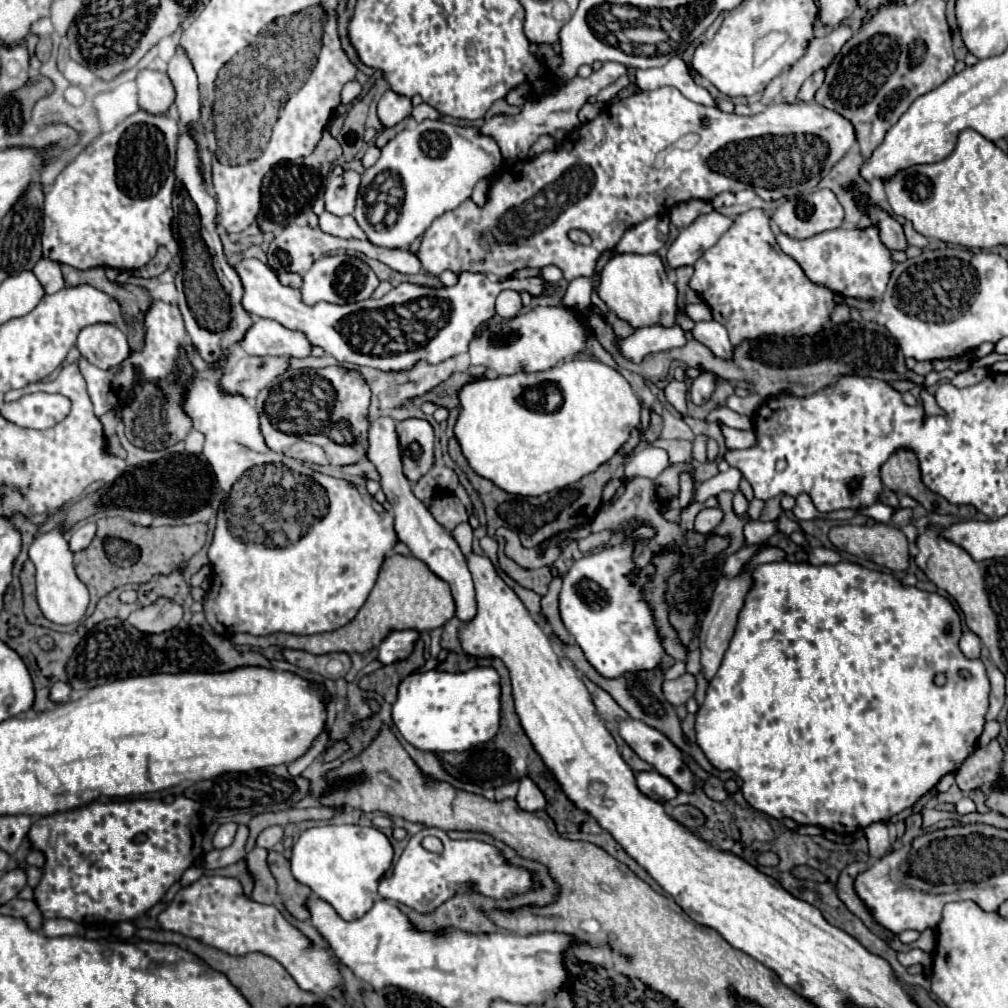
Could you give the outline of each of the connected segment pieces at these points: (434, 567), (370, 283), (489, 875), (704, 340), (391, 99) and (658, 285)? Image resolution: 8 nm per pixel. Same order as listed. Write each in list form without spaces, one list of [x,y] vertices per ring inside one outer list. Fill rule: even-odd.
[[[378,417],[370,425],[368,441],[370,441],[368,459],[374,463],[374,467],[378,469],[382,477],[380,485],[394,511],[394,529],[396,529],[398,541],[408,545],[408,549],[412,551],[416,559],[424,561],[432,573],[436,573],[440,579],[444,579],[450,585],[452,597],[456,601],[456,615],[460,617],[460,621],[470,621],[470,617],[474,617],[474,583],[472,583],[472,577],[466,565],[466,557],[462,555],[454,537],[432,517],[428,507],[420,499],[414,497],[410,489],[410,481],[402,473],[396,421],[392,417]]]
[[[346,253],[344,255],[326,255],[326,257],[320,257],[318,261],[314,261],[310,271],[304,273],[304,283],[300,287],[300,293],[302,293],[302,301],[306,305],[314,305],[318,301],[346,305],[346,303],[356,303],[356,301],[368,299],[374,293],[374,289],[378,287],[378,283],[380,281],[378,281],[376,273],[360,257],[346,255]]]
[[[422,829],[418,831],[402,851],[398,863],[394,865],[392,877],[382,879],[378,885],[378,893],[382,899],[404,903],[420,913],[428,913],[436,909],[440,903],[450,899],[456,893],[466,891],[470,885],[488,897],[510,897],[514,893],[524,893],[532,889],[532,873],[512,867],[506,863],[502,853],[482,841],[452,841],[442,829]],[[426,835],[436,835],[444,849],[442,853],[430,853],[422,847],[422,839]]]
[[[698,321],[690,331],[696,341],[706,345],[716,357],[732,357],[732,343],[728,339],[728,331],[718,321]]]
[[[386,91],[378,101],[378,119],[384,127],[394,127],[402,119],[406,119],[412,111],[412,103],[408,97],[402,97],[394,91]]]
[[[618,253],[600,273],[598,295],[600,299],[624,321],[634,325],[646,325],[646,321],[662,321],[662,325],[674,325],[678,315],[676,293],[666,291],[666,271],[658,255]]]

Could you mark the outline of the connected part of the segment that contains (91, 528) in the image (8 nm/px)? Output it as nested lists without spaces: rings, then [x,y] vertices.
[[[86,523],[86,525],[78,527],[78,529],[72,533],[70,541],[68,541],[70,551],[72,551],[72,553],[78,553],[78,551],[86,549],[86,547],[92,543],[94,535],[96,535],[96,525],[94,525],[94,523]]]

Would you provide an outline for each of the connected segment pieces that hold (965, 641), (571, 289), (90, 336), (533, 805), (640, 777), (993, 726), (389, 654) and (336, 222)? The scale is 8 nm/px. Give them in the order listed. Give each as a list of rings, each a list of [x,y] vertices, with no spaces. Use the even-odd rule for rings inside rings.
[[[964,633],[962,639],[960,639],[960,649],[962,649],[962,653],[968,659],[978,659],[980,657],[982,643],[980,643],[980,639],[974,633]]]
[[[598,275],[596,277],[578,277],[568,283],[568,289],[562,297],[562,305],[570,311],[584,311],[590,307],[590,291],[592,285],[598,285]]]
[[[96,323],[80,331],[76,347],[94,365],[102,369],[118,369],[118,365],[128,357],[130,347],[124,331],[118,325]]]
[[[524,777],[520,781],[520,789],[516,795],[516,803],[524,809],[524,811],[540,811],[546,807],[546,797],[540,791],[540,787],[530,781],[530,777]]]
[[[640,771],[636,775],[638,789],[654,801],[668,801],[676,797],[676,785],[658,771]]]
[[[988,721],[988,723],[984,725],[982,735],[978,737],[978,745],[980,745],[980,747],[986,747],[986,745],[988,745],[996,735],[998,735],[998,731],[1000,731],[998,721]]]
[[[406,629],[406,631],[392,631],[390,635],[386,635],[382,639],[382,643],[378,645],[378,661],[382,665],[390,665],[398,659],[406,659],[412,649],[414,649],[414,641],[420,637],[418,631]]]
[[[324,211],[320,215],[320,229],[330,233],[330,235],[336,235],[336,237],[342,237],[342,239],[366,239],[366,233],[358,227],[358,223],[354,221],[352,215],[346,215],[346,217],[336,217],[328,211]]]

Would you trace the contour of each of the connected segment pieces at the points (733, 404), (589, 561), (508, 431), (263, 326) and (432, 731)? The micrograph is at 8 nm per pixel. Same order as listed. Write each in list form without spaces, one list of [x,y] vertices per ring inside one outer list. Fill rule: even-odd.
[[[752,391],[752,393],[746,395],[746,397],[730,395],[730,397],[726,399],[726,407],[730,407],[732,411],[736,411],[736,413],[740,413],[740,415],[748,415],[748,417],[752,417],[752,415],[756,413],[756,409],[760,407],[760,403],[762,403],[762,397],[760,397],[756,391]]]
[[[624,539],[614,549],[604,547],[578,559],[562,577],[562,623],[576,639],[592,667],[604,677],[620,677],[624,671],[654,669],[664,655],[664,647],[660,645],[656,625],[652,621],[652,611],[640,599],[640,583],[648,579],[652,565],[646,565],[640,571],[634,585],[628,579],[632,567],[632,541]]]
[[[572,359],[538,373],[516,371],[514,375],[498,377],[474,375],[472,381],[462,385],[458,399],[460,413],[454,425],[454,437],[468,465],[476,475],[492,481],[502,491],[522,497],[538,497],[580,481],[606,463],[628,441],[630,431],[640,425],[640,401],[628,381],[616,369],[592,359]],[[530,385],[542,385],[546,389],[554,385],[562,395],[560,407],[552,413],[534,411],[526,401],[526,389],[530,389]]]
[[[256,319],[238,345],[250,355],[288,355],[308,357],[310,341],[298,331],[290,331],[270,319]]]
[[[474,667],[462,673],[426,671],[410,673],[398,685],[392,721],[400,735],[416,749],[428,753],[460,753],[488,743],[498,731],[500,675],[494,667]]]

